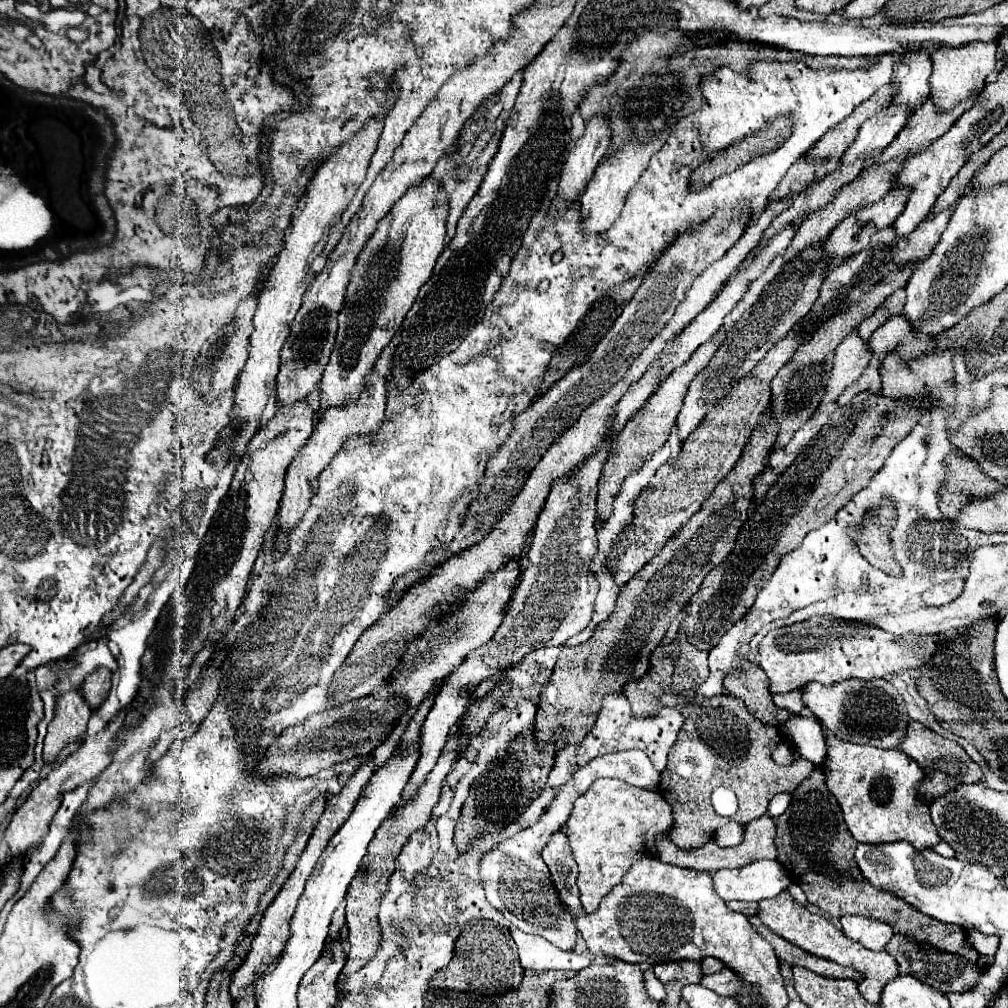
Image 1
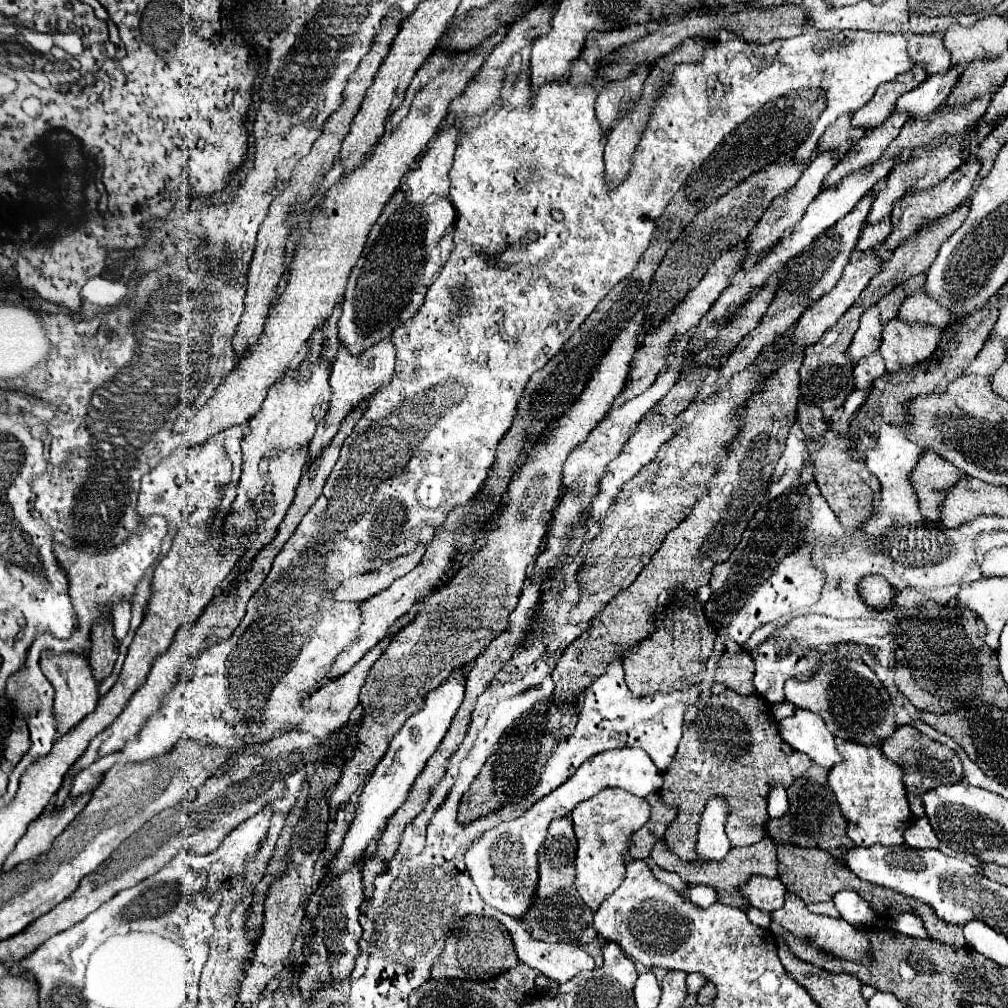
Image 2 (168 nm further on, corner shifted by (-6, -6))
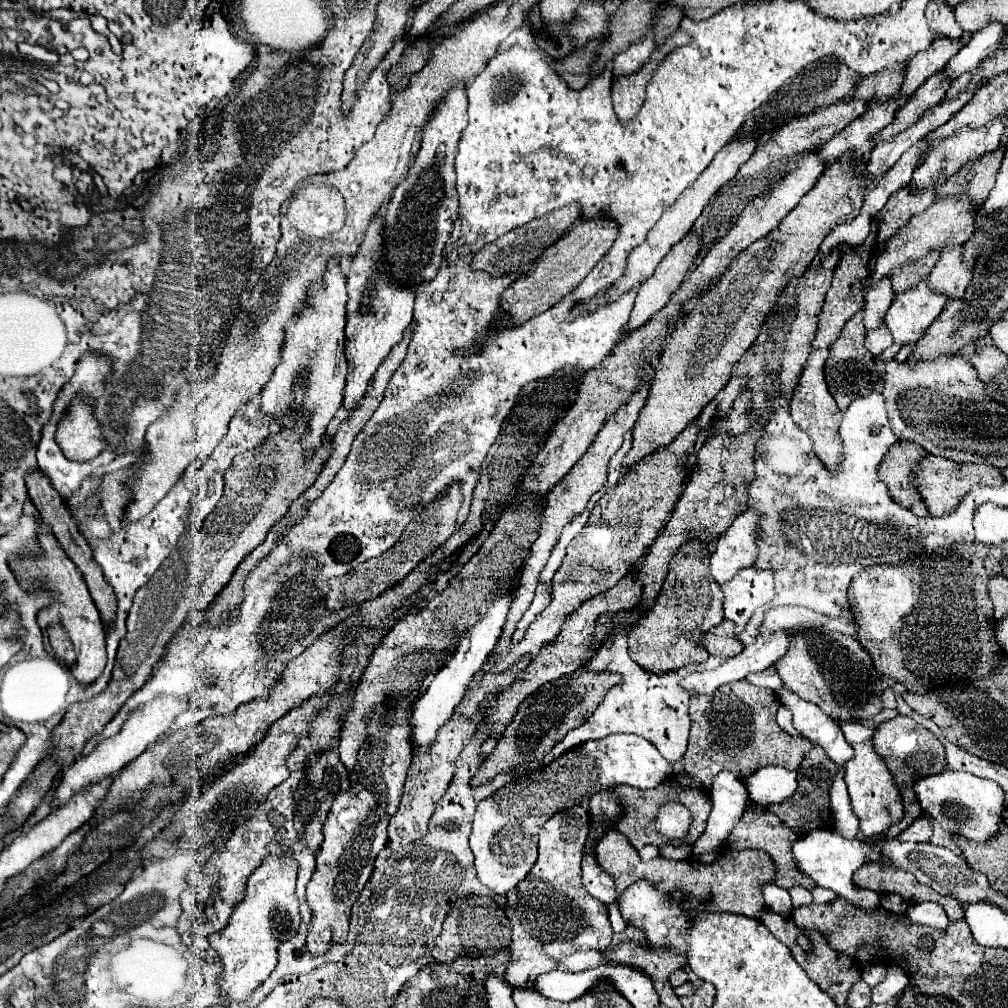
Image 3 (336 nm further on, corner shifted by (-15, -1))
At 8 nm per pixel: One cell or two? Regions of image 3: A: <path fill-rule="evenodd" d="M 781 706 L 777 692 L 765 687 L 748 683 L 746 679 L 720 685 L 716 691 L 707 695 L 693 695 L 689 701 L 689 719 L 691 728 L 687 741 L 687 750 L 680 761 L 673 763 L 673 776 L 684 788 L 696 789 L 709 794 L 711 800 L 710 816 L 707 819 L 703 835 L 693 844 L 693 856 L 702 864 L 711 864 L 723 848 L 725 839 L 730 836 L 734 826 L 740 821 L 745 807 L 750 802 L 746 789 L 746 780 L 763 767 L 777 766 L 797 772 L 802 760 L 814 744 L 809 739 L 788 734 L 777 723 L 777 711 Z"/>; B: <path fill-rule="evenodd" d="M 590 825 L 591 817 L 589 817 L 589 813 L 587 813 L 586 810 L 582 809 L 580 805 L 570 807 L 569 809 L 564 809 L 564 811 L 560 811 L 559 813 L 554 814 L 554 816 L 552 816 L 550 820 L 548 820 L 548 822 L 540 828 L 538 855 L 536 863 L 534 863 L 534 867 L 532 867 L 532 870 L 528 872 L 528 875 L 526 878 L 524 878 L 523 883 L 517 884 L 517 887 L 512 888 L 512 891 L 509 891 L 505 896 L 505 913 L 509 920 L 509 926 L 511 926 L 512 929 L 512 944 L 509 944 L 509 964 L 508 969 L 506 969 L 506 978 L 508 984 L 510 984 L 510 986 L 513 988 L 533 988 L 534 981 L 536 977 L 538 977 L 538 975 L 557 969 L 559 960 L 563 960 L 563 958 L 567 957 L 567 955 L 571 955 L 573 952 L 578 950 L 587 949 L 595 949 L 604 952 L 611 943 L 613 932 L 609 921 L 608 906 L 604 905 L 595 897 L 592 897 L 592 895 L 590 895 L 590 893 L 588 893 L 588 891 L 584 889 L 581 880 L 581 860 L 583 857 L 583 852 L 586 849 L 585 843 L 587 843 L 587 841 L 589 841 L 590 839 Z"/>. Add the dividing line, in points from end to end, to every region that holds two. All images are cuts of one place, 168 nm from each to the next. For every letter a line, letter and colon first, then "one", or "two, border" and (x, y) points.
A: two, border (744, 782), (730, 771), (722, 770), (713, 777), (708, 788), (709, 793)
B: one

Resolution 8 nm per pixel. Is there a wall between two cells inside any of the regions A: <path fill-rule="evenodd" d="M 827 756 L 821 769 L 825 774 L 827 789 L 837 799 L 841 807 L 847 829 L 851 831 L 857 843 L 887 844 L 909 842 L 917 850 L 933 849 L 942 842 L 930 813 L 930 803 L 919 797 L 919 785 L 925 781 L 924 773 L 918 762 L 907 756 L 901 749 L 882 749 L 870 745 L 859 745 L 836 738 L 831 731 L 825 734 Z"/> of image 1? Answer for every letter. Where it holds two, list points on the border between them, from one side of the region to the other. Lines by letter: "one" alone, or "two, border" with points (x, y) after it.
A: one

